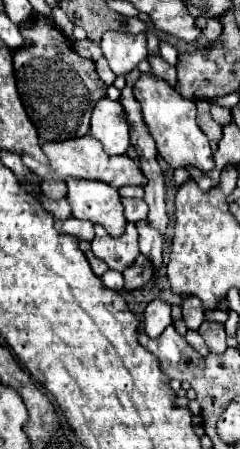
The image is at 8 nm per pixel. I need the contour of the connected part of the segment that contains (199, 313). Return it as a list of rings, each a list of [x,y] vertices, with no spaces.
[[[183,297],[183,303],[181,303],[181,311],[183,311],[183,319],[185,319],[185,323],[187,323],[187,329],[197,329],[201,323],[203,323],[203,319],[205,319],[205,309],[203,309],[203,305],[201,305],[201,301],[197,301],[195,297]]]

